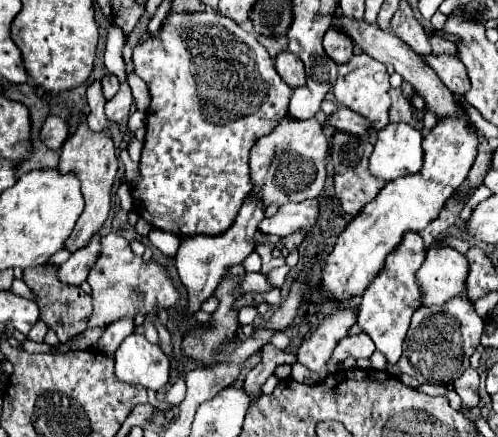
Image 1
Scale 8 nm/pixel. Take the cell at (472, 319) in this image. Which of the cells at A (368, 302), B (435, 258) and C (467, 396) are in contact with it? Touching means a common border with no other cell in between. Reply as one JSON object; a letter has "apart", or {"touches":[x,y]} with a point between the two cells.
{"A":{"touches":[406,333]},"B":{"touches":[445,302]},"C":{"touches":[460,375]}}

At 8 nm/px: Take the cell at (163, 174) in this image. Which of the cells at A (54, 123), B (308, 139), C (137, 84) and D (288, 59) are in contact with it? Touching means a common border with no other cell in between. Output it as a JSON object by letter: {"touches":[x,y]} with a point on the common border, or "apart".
{"A":"apart","B":{"touches":[254,145]},"C":{"touches":[147,87]},"D":{"touches":[280,76]}}

